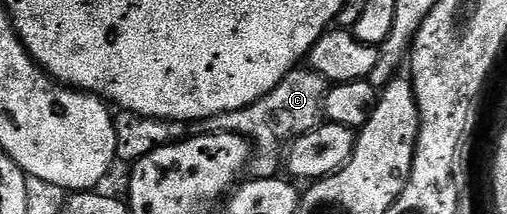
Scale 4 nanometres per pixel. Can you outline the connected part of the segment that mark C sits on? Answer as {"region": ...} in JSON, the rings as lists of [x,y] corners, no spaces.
{"region":[[[297,67],[286,78],[282,78],[282,82],[278,82],[278,86],[270,90],[270,94],[266,94],[258,102],[242,110],[234,110],[203,121],[203,131],[208,134],[233,132],[243,136],[254,145],[254,152],[258,157],[255,161],[255,175],[259,178],[276,176],[279,168],[280,171],[282,168],[280,144],[291,145],[296,137],[305,136],[307,132],[313,132],[317,128],[324,116],[324,95],[328,93],[329,87],[329,81],[312,71],[311,67]]]}

